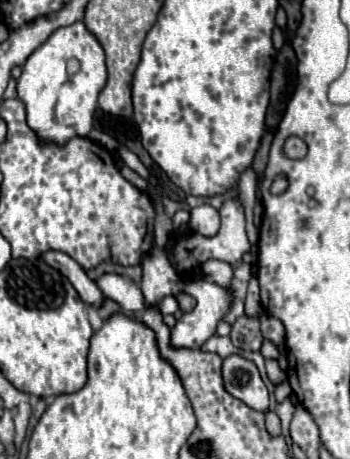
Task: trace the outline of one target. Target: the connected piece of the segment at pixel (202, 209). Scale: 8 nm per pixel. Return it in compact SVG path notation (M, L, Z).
M200 204L190 210L190 230L204 234L204 236L214 236L220 228L220 216L218 210L212 208L210 204Z

